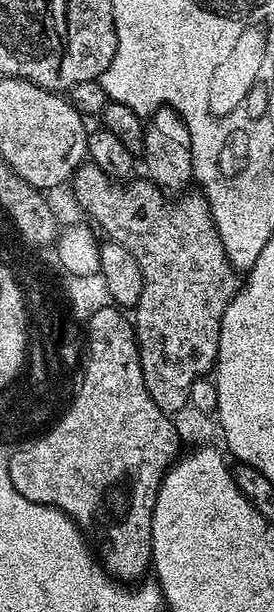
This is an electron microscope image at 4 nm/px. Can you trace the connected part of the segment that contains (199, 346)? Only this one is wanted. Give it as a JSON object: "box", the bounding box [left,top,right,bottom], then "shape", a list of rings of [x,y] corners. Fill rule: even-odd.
{"box":[69,162,241,414],"shape":[[[84,162],[71,175],[69,189],[75,195],[79,208],[88,216],[88,221],[97,225],[106,239],[116,240],[125,250],[137,258],[141,266],[143,289],[141,298],[133,309],[135,341],[139,344],[139,361],[143,371],[143,384],[149,390],[149,398],[165,413],[176,414],[188,407],[190,387],[199,377],[206,377],[219,358],[221,318],[227,303],[233,299],[241,280],[237,269],[229,262],[221,234],[211,216],[211,207],[206,197],[198,191],[188,191],[184,200],[174,204],[172,197],[150,179],[132,179],[130,182],[113,182],[112,178],[92,162]]]}

